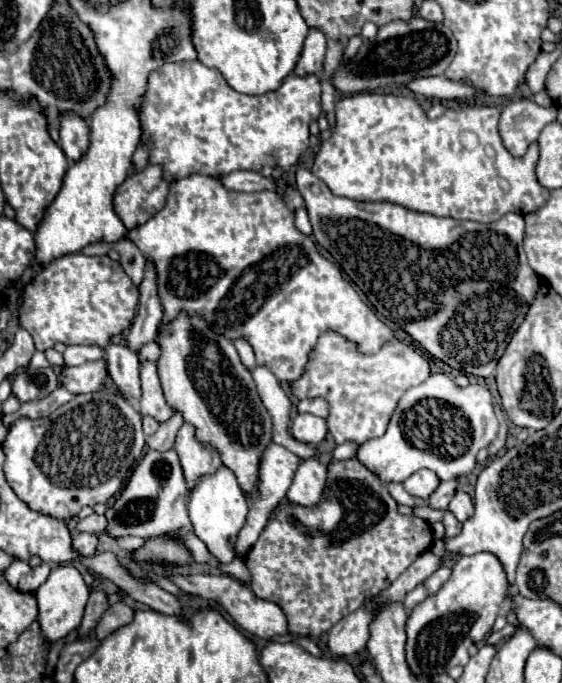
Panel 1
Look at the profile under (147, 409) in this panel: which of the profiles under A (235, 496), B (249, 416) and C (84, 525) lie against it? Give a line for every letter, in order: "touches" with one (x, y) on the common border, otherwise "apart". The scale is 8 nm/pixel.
A: apart
B: touches (162, 389)
C: apart

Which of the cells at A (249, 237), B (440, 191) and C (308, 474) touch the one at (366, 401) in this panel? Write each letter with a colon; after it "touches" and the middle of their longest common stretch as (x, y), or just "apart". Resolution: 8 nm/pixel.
A: touches (347, 339)
B: apart
C: apart

